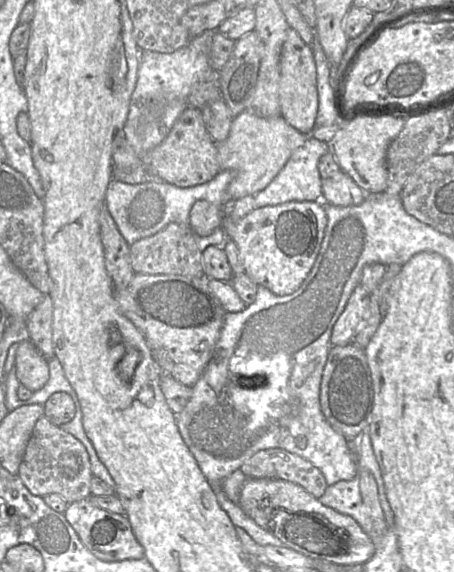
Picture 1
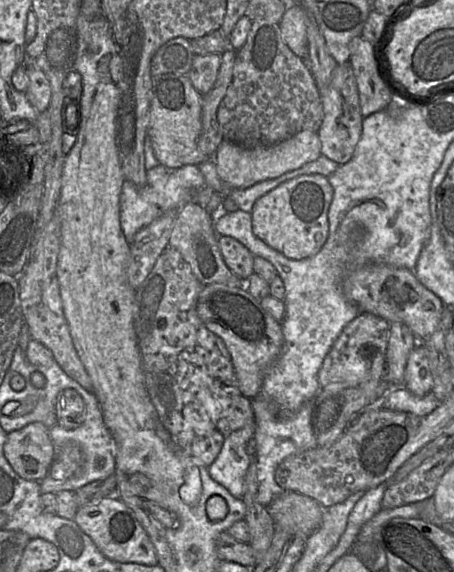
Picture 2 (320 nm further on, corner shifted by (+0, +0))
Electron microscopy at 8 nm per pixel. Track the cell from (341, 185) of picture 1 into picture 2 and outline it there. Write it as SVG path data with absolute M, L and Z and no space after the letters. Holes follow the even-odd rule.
M350 64L337 65L332 72L328 87L322 88L319 93L323 106L323 120L317 132L321 143L321 155L340 166L352 158L362 133L363 117L360 111L357 83Z

